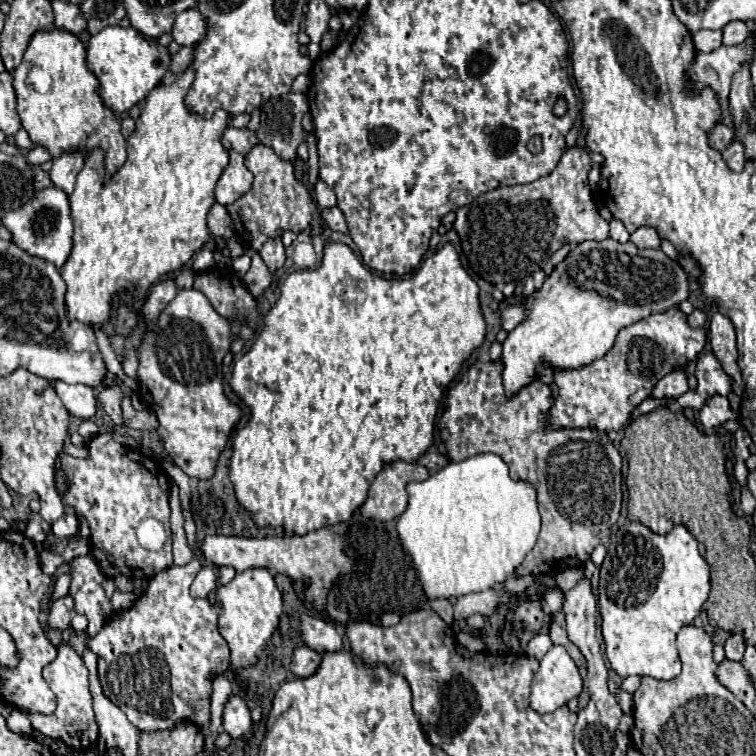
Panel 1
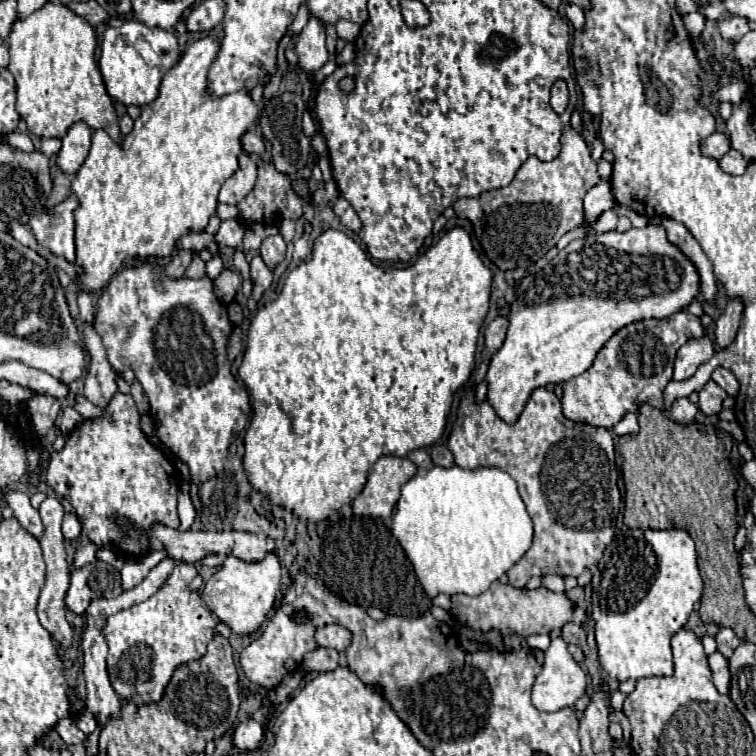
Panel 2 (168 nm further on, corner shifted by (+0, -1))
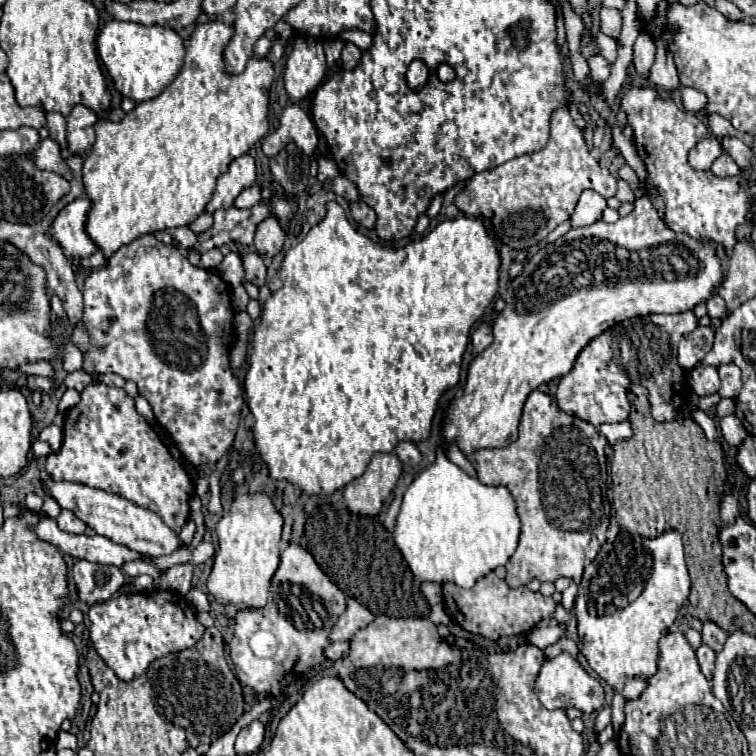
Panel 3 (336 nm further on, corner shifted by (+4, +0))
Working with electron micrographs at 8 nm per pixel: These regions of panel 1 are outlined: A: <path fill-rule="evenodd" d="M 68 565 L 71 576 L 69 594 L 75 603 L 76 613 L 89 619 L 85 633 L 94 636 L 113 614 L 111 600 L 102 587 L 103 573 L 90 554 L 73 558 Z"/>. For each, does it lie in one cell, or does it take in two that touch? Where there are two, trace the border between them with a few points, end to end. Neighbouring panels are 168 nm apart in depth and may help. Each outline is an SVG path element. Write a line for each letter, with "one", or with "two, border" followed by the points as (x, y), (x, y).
A: one

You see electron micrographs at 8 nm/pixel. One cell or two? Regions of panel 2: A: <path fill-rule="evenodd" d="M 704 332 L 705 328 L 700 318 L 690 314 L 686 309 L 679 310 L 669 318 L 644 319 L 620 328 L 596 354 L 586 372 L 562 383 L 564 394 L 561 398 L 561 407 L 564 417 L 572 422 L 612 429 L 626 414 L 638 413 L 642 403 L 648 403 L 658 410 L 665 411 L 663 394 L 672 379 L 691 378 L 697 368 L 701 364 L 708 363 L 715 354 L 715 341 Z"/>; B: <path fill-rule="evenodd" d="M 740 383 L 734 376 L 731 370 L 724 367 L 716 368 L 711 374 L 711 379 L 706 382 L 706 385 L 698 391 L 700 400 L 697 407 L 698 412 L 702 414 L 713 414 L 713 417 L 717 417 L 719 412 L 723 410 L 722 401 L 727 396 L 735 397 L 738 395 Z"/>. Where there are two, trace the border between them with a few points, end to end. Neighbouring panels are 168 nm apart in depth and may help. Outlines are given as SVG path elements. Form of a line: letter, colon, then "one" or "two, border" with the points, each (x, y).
A: two, border (704, 334), (699, 337), (689, 338), (677, 350), (672, 369), (673, 378)
B: two, border (710, 379), (713, 379), (727, 395)

